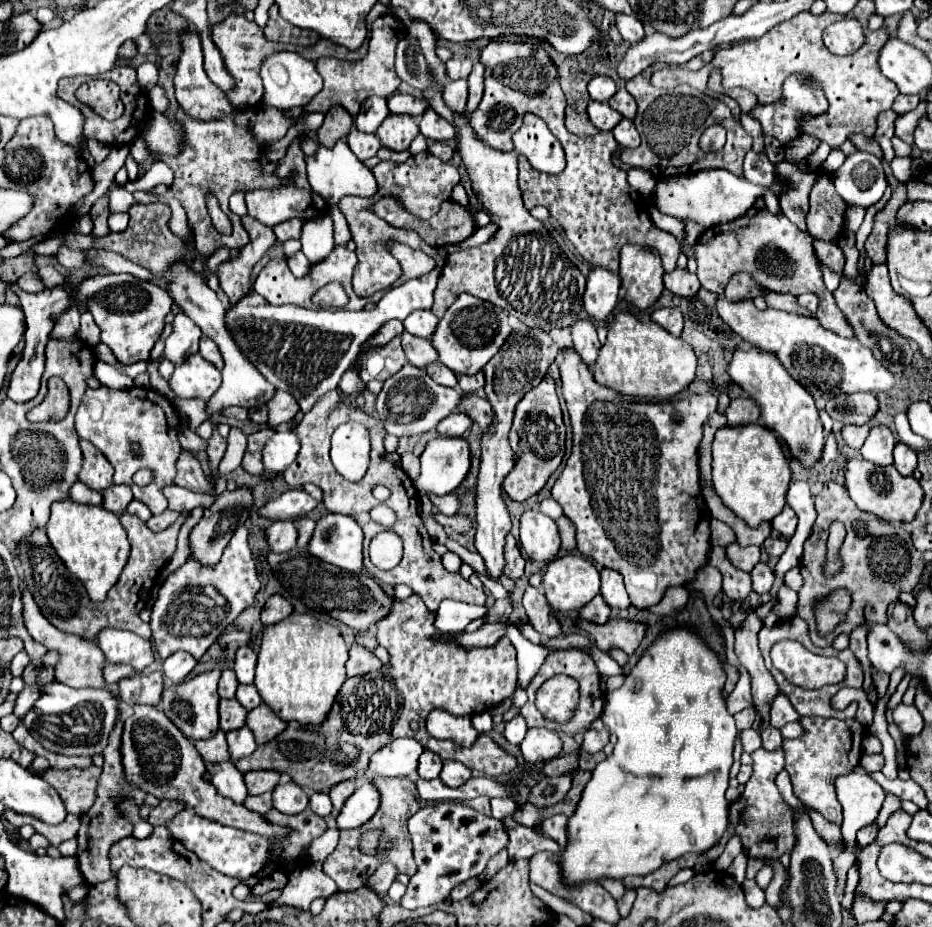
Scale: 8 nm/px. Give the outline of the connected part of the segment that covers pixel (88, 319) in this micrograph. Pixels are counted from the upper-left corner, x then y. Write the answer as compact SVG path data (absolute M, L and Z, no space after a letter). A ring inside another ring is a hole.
M82 312L80 318L80 340L84 340L88 346L96 346L100 342L100 328L96 326L90 312Z

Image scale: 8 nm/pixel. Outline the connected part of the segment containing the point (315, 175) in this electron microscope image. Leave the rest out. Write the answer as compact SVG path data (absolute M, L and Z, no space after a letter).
M338 140L334 148L324 148L320 146L314 158L306 158L306 170L308 170L308 182L314 192L322 194L328 204L336 204L342 196L374 196L378 192L376 178L372 176L372 170L368 170L348 148L344 140Z

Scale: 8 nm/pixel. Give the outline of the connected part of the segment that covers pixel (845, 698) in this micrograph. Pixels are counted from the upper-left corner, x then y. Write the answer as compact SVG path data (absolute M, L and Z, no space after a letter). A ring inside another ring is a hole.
M842 688L842 690L834 696L834 700L832 700L832 704L834 704L836 708L846 708L850 702L852 702L852 688Z

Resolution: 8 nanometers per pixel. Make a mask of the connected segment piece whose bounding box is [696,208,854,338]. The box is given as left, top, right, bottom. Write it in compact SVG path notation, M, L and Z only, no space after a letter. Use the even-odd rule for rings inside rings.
M762 208L754 216L742 216L728 224L718 224L716 228L708 228L696 242L696 262L698 262L698 280L702 288L722 296L730 278L738 272L750 274L756 284L766 290L780 294L806 294L814 292L820 298L816 318L824 328L830 328L838 336L852 338L854 332L842 316L840 308L834 302L832 292L826 290L822 282L822 268L812 246L812 236L802 232L792 224L784 214L772 214Z

